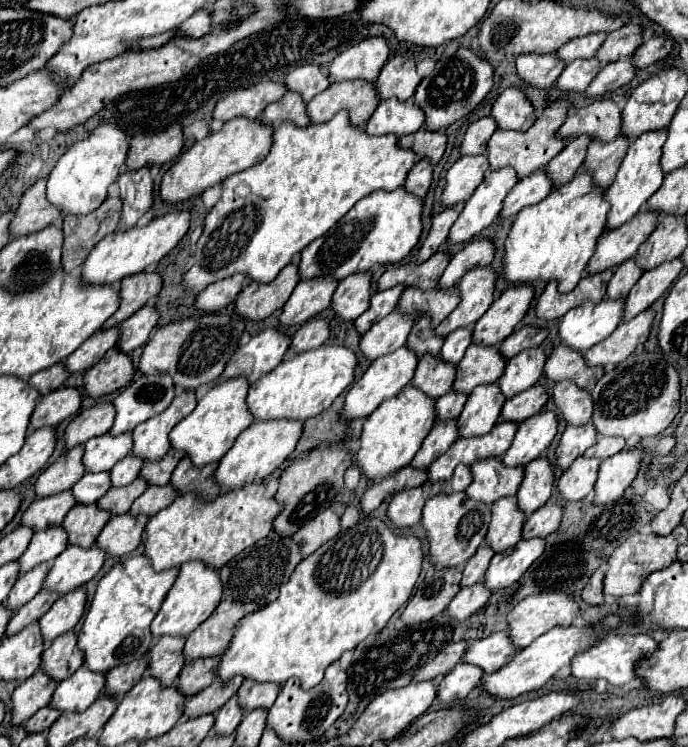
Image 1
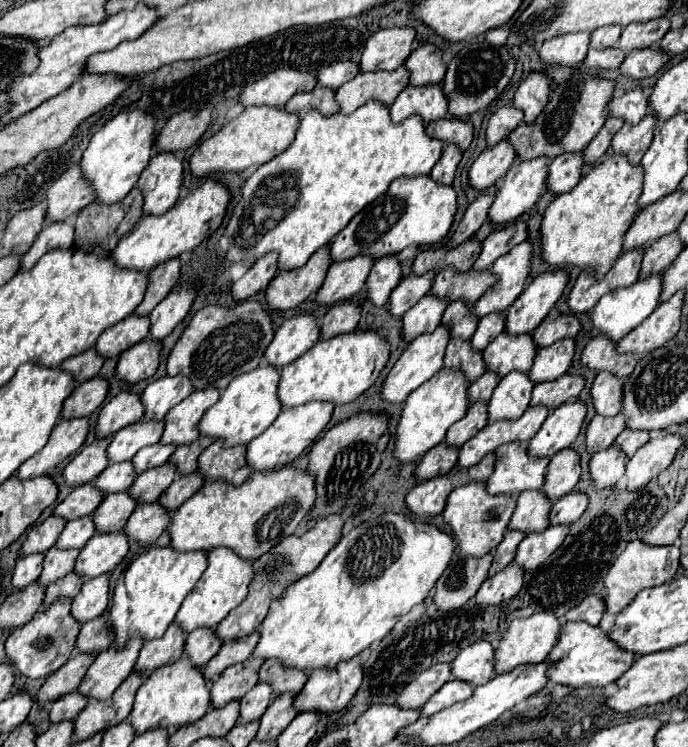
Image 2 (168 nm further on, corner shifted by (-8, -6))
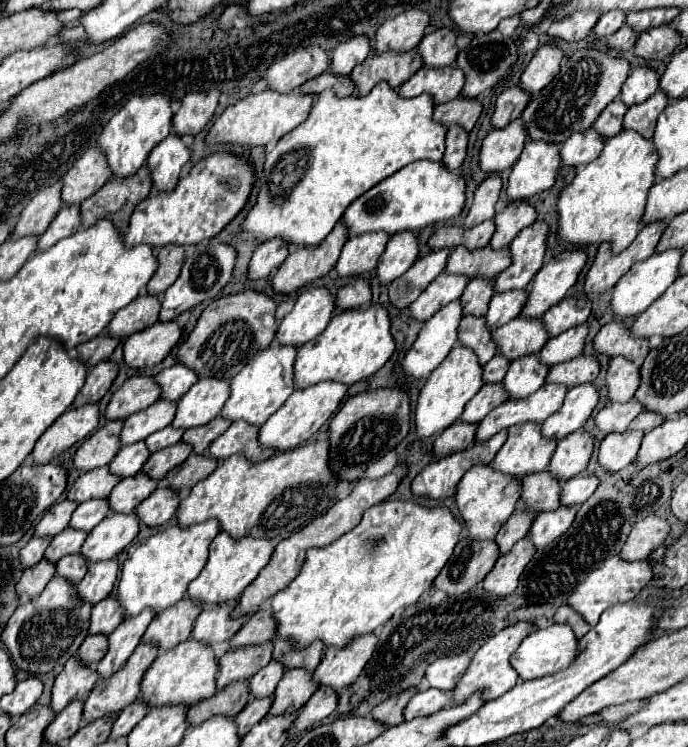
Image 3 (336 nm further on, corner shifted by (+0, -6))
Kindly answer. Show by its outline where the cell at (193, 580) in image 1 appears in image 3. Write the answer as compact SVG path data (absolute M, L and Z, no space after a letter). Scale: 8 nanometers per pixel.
M224 531L214 537L210 543L210 557L200 571L200 575L190 583L188 587L188 599L200 603L200 605L220 605L236 601L242 591L258 577L260 569L266 567L272 555L272 543L266 539L230 539Z

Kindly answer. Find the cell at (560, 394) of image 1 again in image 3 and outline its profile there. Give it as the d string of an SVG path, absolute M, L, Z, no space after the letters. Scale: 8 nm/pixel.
M622 357L610 359L606 373L606 389L606 399L610 403L630 401L634 397L634 391L638 389L638 365Z

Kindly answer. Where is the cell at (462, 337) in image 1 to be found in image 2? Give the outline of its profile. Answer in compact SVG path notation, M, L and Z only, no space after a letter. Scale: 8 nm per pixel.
M496 311L494 315L484 315L478 323L476 333L472 335L472 347L478 351L484 351L492 339L496 339L506 327L506 315L504 311Z

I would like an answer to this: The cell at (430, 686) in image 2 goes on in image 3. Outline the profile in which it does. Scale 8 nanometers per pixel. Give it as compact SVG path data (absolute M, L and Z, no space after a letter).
M410 687L410 689L402 691L402 693L396 693L396 695L384 699L380 705L376 705L372 709L372 717L378 719L378 721L382 721L382 723L386 723L386 725L390 725L390 727L400 725L404 721L404 707L408 705L408 701L416 693L418 693L418 689Z

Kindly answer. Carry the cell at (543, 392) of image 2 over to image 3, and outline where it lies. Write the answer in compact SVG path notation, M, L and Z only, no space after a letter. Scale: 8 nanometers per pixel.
M576 357L572 361L550 367L544 385L556 383L556 385L564 385L564 387L572 389L576 385L594 381L598 377L598 373L600 373L600 365L594 357Z

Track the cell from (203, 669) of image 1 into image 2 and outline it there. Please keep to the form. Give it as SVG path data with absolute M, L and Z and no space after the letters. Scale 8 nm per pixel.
M256 629L254 633L250 633L250 635L246 635L246 637L232 639L232 641L228 641L228 643L224 643L222 649L216 653L216 657L212 657L212 659L206 663L206 667L202 669L204 677L212 683L226 667L246 661L246 659L252 655L256 643L258 643L258 629Z

